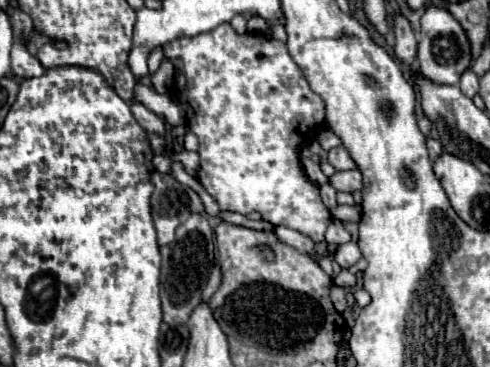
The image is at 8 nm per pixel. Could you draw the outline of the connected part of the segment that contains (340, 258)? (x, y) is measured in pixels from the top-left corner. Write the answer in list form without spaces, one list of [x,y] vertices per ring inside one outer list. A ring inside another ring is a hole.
[[[350,241],[350,243],[344,243],[338,247],[336,255],[334,255],[334,261],[342,267],[342,269],[350,269],[358,259],[362,257],[360,253],[360,247],[356,241]]]

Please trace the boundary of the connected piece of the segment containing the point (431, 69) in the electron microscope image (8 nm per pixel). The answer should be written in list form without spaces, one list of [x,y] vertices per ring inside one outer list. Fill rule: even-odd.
[[[430,5],[422,15],[422,29],[418,35],[418,71],[424,79],[436,85],[456,85],[464,69],[470,67],[470,43],[460,23],[444,9]]]

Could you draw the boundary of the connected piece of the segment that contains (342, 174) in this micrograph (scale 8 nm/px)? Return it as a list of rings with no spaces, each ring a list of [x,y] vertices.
[[[352,169],[352,171],[338,171],[330,177],[330,183],[334,189],[338,191],[348,191],[348,193],[354,193],[354,191],[360,191],[362,189],[362,173],[358,169]]]

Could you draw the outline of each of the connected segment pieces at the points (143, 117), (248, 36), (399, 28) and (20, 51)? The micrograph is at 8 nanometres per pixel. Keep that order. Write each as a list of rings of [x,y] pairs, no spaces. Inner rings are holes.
[[[130,103],[130,109],[132,109],[132,115],[136,117],[138,125],[150,133],[158,133],[158,135],[164,135],[166,133],[166,127],[164,127],[164,119],[154,115],[152,111],[148,111],[142,103]]]
[[[222,23],[216,29],[208,31],[208,33],[200,33],[196,37],[190,39],[176,39],[170,41],[168,45],[164,45],[164,57],[174,65],[174,99],[178,101],[182,113],[184,113],[184,121],[188,125],[188,129],[198,137],[200,147],[198,147],[198,155],[200,155],[200,169],[198,169],[198,181],[202,183],[202,187],[212,195],[212,199],[218,203],[218,207],[222,211],[232,211],[232,213],[240,213],[240,215],[248,215],[252,211],[258,211],[266,221],[270,221],[272,225],[286,225],[290,229],[296,229],[300,233],[306,233],[308,237],[314,239],[314,243],[324,241],[324,233],[328,223],[332,221],[330,211],[324,207],[320,193],[318,193],[318,185],[312,183],[308,177],[304,177],[304,169],[300,163],[300,149],[310,143],[316,133],[320,131],[320,127],[326,123],[326,115],[324,115],[324,101],[318,93],[314,93],[308,85],[308,81],[304,79],[300,67],[292,61],[286,43],[278,41],[266,33],[242,33],[238,35],[230,23]]]
[[[398,17],[394,21],[394,33],[396,33],[396,45],[394,45],[396,57],[406,65],[414,65],[414,61],[416,61],[416,37],[414,37],[414,31],[404,17]]]
[[[20,37],[14,39],[12,45],[12,73],[18,79],[30,79],[30,77],[40,77],[46,73],[46,69],[42,67],[42,63],[38,61],[36,55],[32,55],[24,41]]]

